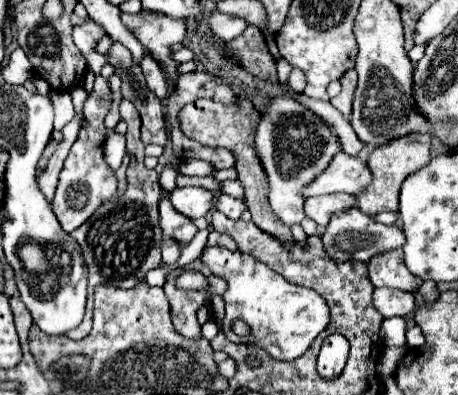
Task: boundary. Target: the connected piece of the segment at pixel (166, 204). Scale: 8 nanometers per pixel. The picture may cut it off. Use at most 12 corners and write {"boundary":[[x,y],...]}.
{"boundary":[[168,196],[160,200],[164,234],[188,244],[198,232],[184,214],[172,208]]}

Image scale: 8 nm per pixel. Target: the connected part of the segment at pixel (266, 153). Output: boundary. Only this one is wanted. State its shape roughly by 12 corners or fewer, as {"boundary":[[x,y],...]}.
{"boundary":[[272,96],[254,132],[268,202],[304,220],[304,184],[340,152],[324,120]]}

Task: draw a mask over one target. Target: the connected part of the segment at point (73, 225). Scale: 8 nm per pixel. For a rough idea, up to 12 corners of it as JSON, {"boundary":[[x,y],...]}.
{"boundary":[[98,74],[88,126],[60,172],[54,214],[80,228],[116,192],[102,156],[110,86]]}

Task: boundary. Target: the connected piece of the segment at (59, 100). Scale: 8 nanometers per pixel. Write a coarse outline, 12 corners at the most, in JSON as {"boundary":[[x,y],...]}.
{"boundary":[[52,92],[54,130],[74,116],[70,92]]}

